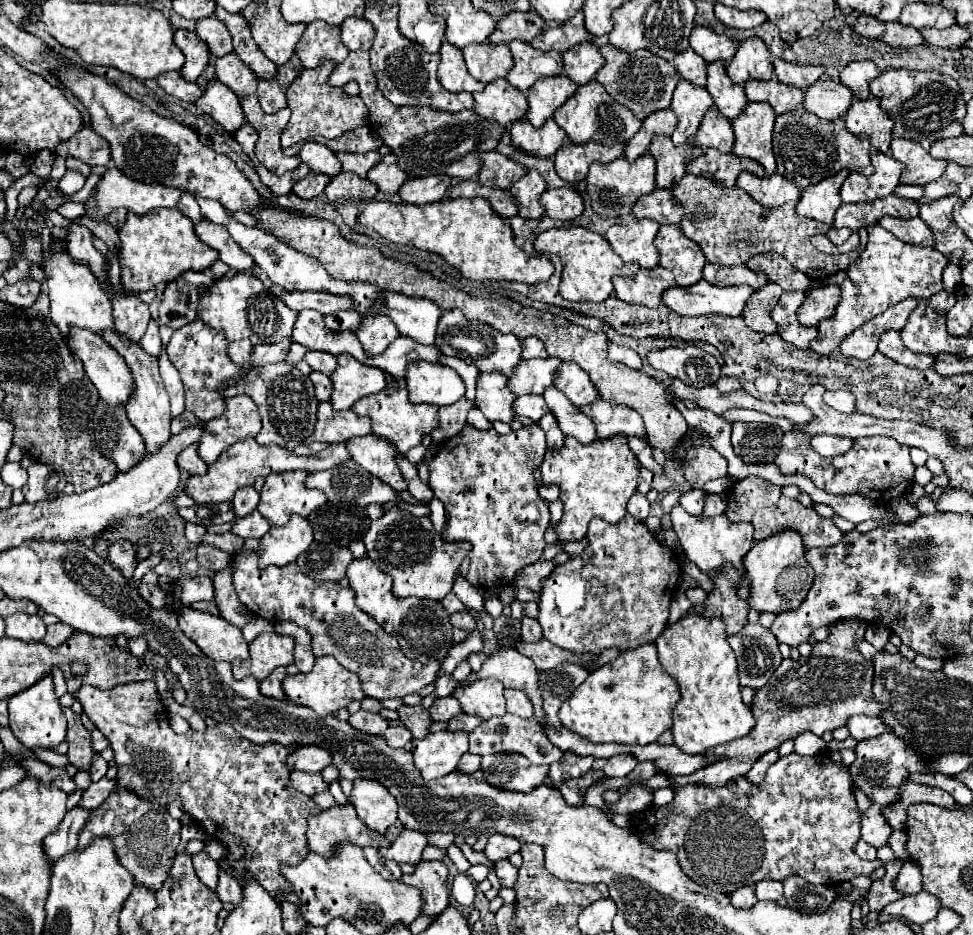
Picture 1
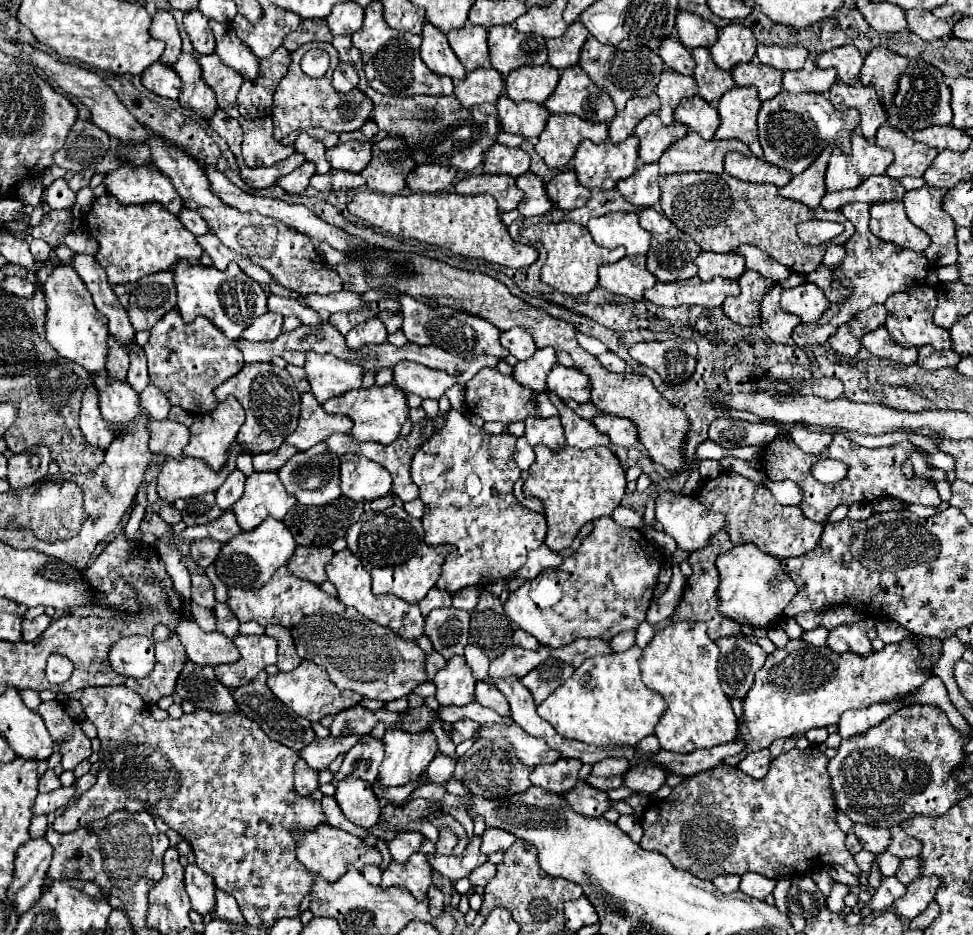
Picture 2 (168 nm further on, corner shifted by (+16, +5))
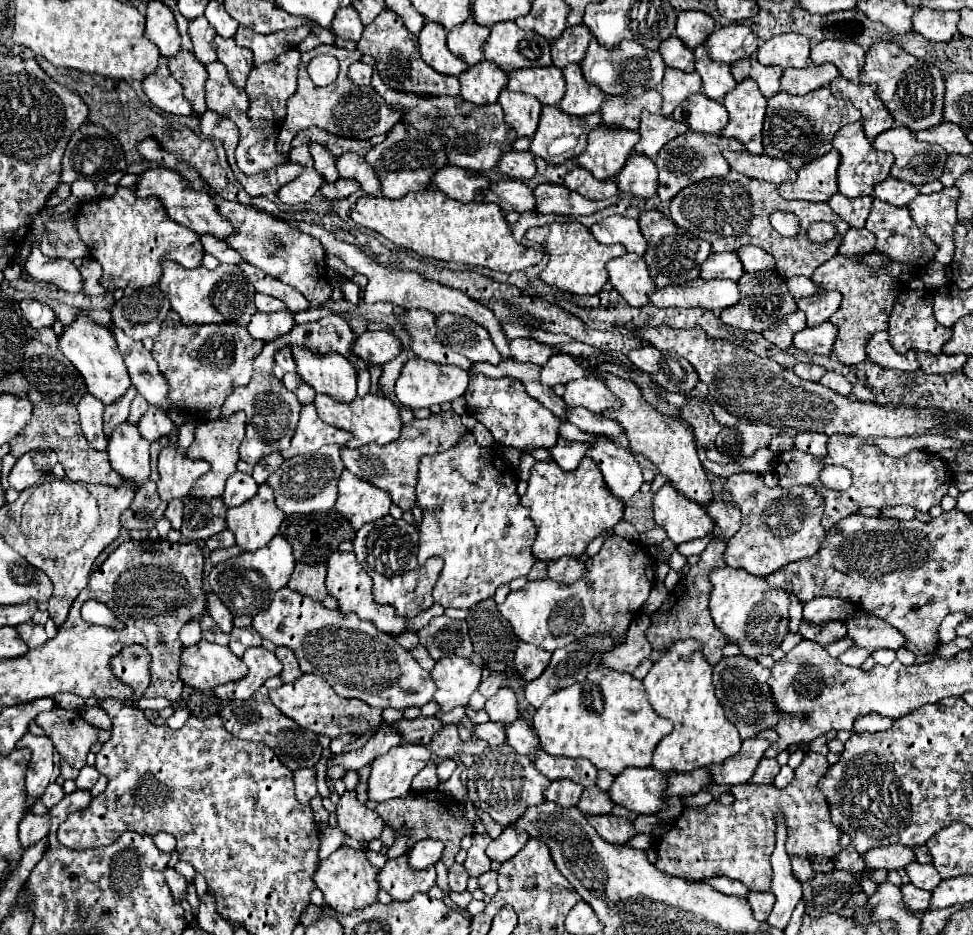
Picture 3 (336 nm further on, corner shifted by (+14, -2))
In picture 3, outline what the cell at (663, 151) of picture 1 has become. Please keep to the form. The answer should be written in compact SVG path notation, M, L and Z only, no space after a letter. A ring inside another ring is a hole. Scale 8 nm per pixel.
M644 110L638 132L640 132L640 142L634 146L634 150L654 158L666 142L688 132L688 126L684 122L676 122L674 118L666 118L662 114L652 114Z

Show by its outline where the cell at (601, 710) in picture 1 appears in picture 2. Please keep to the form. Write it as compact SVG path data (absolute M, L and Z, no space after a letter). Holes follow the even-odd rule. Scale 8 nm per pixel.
M634 645L624 653L596 655L584 661L566 683L562 683L554 693L550 693L538 705L538 715L546 719L560 735L568 739L584 741L586 745L616 745L616 743L636 745L640 743L646 735L654 733L654 727L666 709L666 701L662 699L662 695L654 689L648 689L640 677L640 665L638 665L640 655L642 655L642 649Z

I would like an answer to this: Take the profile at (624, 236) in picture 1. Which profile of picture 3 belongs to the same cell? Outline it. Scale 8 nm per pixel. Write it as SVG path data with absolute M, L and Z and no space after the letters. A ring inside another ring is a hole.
M608 216L602 222L590 226L594 238L602 244L624 244L628 252L644 254L646 252L646 238L640 232L638 220L626 216Z

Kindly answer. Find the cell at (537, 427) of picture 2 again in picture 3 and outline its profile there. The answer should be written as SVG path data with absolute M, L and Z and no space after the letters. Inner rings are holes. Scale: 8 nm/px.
M558 438L558 444L554 448L550 448L554 462L562 468L562 470L576 470L580 460L586 456L586 450L590 446L588 444L580 444L580 442L570 442L566 438Z

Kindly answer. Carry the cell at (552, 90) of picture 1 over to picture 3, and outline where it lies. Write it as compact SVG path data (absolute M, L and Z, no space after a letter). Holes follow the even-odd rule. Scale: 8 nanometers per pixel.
M556 66L546 68L522 68L508 74L508 88L536 96L542 104L560 104L564 96L564 76Z

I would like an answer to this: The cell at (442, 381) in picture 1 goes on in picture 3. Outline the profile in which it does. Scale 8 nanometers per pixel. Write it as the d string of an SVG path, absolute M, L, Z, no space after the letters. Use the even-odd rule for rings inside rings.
M410 358L404 366L402 372L396 380L394 392L400 404L410 406L410 408L430 408L434 404L444 404L444 402L452 402L454 398L460 398L466 388L468 388L470 376L466 370L458 368L458 366L448 366L448 364L434 364L430 360L422 360L422 358Z

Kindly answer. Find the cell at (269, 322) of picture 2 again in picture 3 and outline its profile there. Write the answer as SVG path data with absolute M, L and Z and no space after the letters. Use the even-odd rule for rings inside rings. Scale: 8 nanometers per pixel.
M280 310L280 312L270 312L270 314L256 312L248 324L248 332L258 340L270 342L274 338L288 334L292 326L294 326L294 314L290 310Z

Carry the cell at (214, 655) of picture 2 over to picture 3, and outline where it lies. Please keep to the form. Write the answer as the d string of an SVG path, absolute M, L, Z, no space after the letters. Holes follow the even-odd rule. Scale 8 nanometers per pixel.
M202 640L182 650L180 678L194 690L210 692L224 682L242 680L246 674L246 664L226 646Z

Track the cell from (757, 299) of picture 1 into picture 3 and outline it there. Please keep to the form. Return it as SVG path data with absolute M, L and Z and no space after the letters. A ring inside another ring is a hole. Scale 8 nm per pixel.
M776 270L744 272L742 278L738 280L738 288L740 288L738 304L724 308L720 314L720 320L726 326L734 326L734 328L748 330L748 332L764 332L774 322L780 322L786 314L794 314L798 310L794 296L788 292L786 280Z

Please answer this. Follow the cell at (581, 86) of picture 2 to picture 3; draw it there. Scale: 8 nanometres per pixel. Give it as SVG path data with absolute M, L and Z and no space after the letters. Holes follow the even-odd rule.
M570 64L562 72L566 78L566 94L560 102L560 108L570 116L588 116L600 112L606 94L602 94L598 86L584 80L580 64Z

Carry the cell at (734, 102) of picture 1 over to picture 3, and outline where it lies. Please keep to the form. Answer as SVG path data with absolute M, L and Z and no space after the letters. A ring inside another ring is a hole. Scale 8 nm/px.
M696 46L696 72L702 76L702 92L712 100L722 100L726 92L730 92L736 86L736 80L732 78L730 66L722 62L714 62L706 54L706 46Z

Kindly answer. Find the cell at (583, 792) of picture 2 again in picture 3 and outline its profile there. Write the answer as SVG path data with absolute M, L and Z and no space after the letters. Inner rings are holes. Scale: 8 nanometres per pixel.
M612 814L606 816L588 816L588 822L596 828L596 832L610 844L626 846L638 832L628 818L618 818Z

